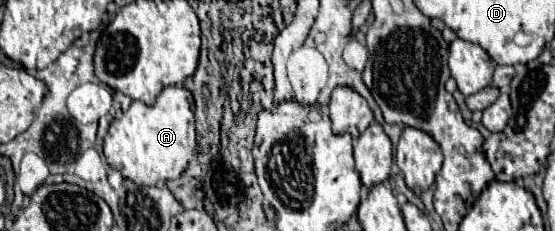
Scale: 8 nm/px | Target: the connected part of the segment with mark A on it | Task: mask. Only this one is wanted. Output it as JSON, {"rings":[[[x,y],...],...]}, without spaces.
{"rings":[[[166,86],[158,94],[158,98],[156,98],[156,102],[152,106],[148,106],[148,104],[144,104],[140,100],[134,100],[130,104],[130,108],[120,118],[112,120],[110,130],[108,130],[106,138],[104,138],[104,156],[106,156],[108,164],[112,168],[120,170],[124,178],[132,180],[138,186],[154,186],[158,182],[178,178],[186,170],[195,148],[195,111],[192,92],[182,88],[182,86]]]}

